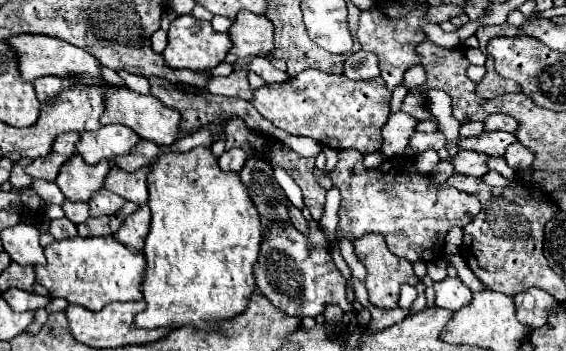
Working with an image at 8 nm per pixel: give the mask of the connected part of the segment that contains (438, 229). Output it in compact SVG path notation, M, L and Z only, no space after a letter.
M345 149L339 151L339 163L329 177L341 191L337 231L347 233L353 239L363 237L365 233L381 233L389 251L411 263L441 257L445 233L455 225L465 227L481 209L481 203L473 195L445 183L435 187L429 177L415 169L415 157L409 155L399 157L399 171L383 171L365 169L363 155L355 149Z

